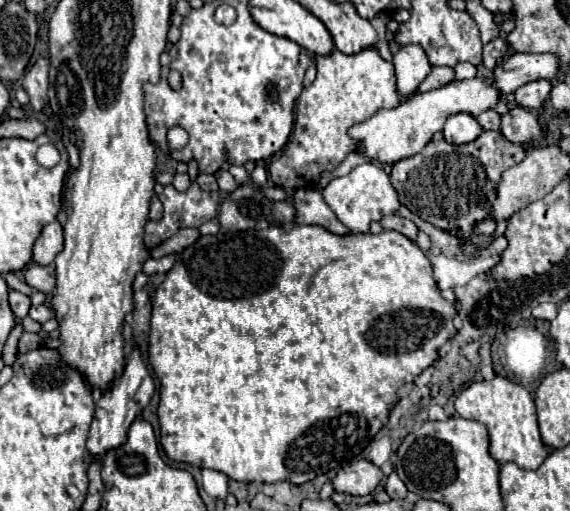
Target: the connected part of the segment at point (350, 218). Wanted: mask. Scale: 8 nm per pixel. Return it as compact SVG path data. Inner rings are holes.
M373 162L359 164L347 176L335 178L323 190L325 202L337 214L337 218L351 230L351 232L369 232L369 224L373 220L381 220L381 216L393 214L399 210L399 198L395 188L389 182L389 176L383 168L375 166Z

